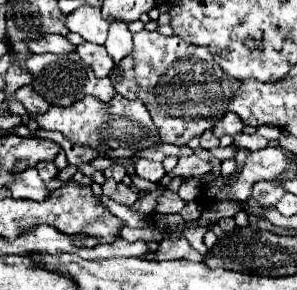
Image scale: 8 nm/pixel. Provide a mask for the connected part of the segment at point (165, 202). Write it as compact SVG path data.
M165 191L155 207L155 213L179 213L185 207L185 201L181 201L181 197L177 193L169 193Z

